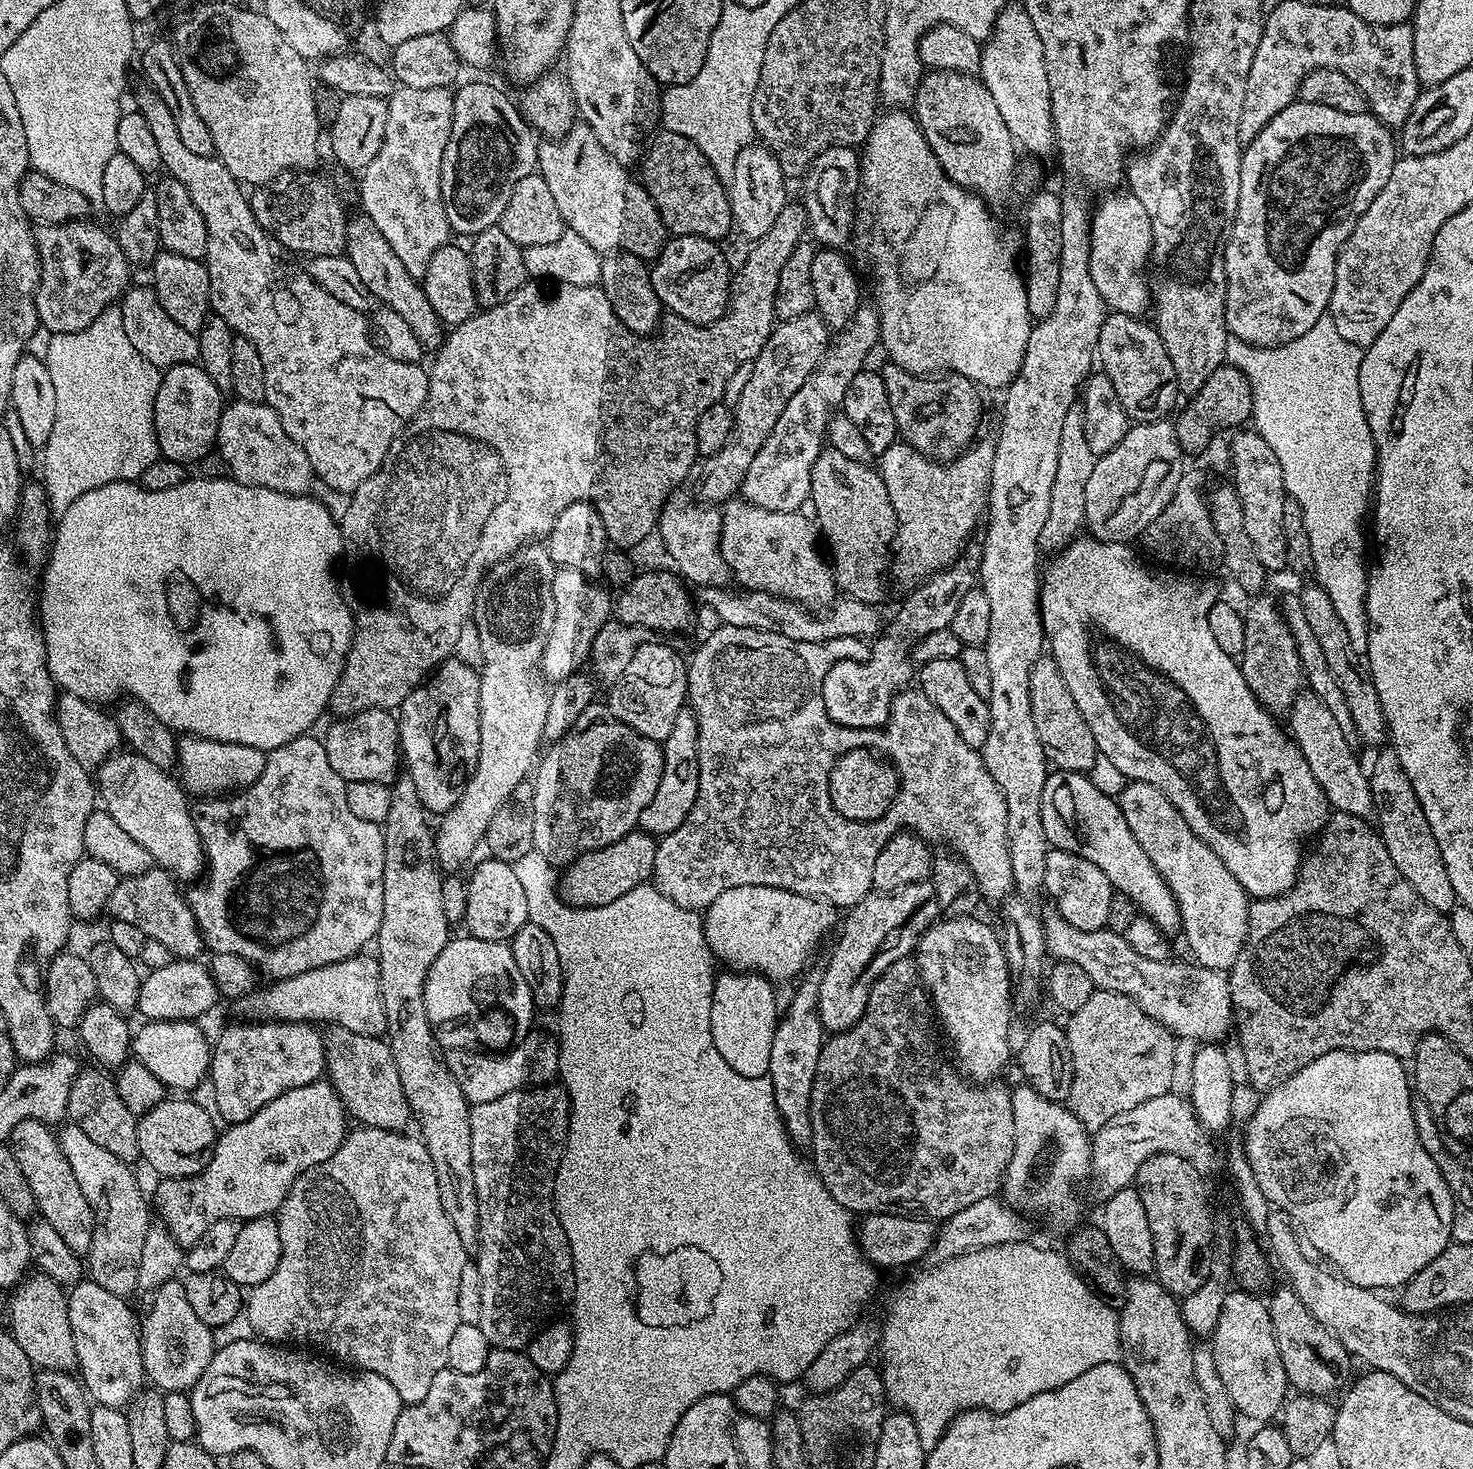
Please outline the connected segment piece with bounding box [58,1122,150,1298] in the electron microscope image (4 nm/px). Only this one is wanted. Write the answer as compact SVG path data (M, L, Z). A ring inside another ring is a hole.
M68 1122L65 1125L58 1132L60 1149L66 1154L66 1162L70 1162L70 1170L74 1170L78 1186L82 1186L82 1194L86 1194L86 1202L90 1202L94 1218L92 1245L86 1253L87 1271L91 1280L110 1290L110 1294L131 1297L131 1292L137 1291L142 1242L146 1242L150 1227L149 1201L148 1204L144 1201L144 1192L129 1165L114 1158L108 1150L102 1150L102 1146L95 1144L83 1130L78 1130L76 1124Z

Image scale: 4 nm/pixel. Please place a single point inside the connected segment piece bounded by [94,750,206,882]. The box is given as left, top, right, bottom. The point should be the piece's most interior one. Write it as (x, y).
(151, 805)

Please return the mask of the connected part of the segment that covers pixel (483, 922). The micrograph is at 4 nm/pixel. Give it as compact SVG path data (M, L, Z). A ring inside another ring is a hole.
M487 858L467 877L468 901L466 914L462 921L467 935L483 940L511 941L512 937L522 930L524 924L529 923L526 910L526 890L522 890L518 874L514 874L512 865Z

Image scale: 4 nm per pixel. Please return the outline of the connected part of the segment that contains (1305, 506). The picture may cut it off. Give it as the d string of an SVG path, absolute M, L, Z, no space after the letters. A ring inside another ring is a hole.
M1328 314L1314 322L1306 334L1284 344L1261 346L1249 344L1247 340L1229 339L1226 357L1227 363L1248 376L1252 387L1251 423L1255 431L1266 438L1270 450L1274 450L1278 458L1278 466L1282 466L1285 493L1302 506L1306 534L1310 534L1315 581L1326 590L1326 594L1330 594L1330 603L1338 618L1342 618L1342 626L1346 626L1348 645L1361 654L1368 651L1368 564L1364 560L1364 532L1366 536L1366 513L1370 508L1376 474L1376 443L1358 390L1358 370L1363 357L1364 349L1354 342L1346 342Z

